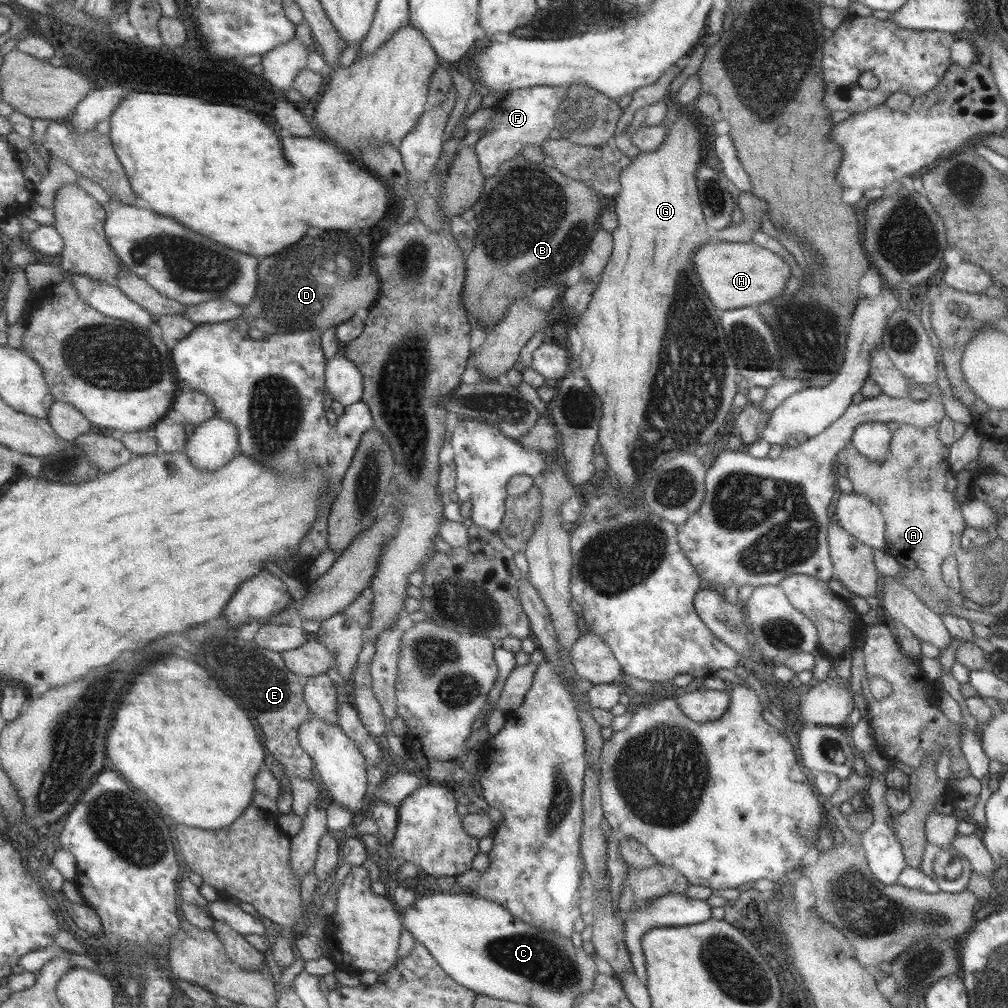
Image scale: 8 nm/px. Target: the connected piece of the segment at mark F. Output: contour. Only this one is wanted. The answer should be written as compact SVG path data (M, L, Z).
M529 86L508 91L496 99L490 121L484 126L480 137L472 145L479 170L483 176L493 176L500 164L513 160L523 146L539 146L548 139L554 128L554 114L566 98L566 87Z

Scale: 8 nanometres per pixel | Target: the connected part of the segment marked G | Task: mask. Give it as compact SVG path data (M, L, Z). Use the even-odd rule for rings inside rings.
M689 108L683 110L682 115L678 116L677 121L671 125L671 131L664 136L664 141L653 152L640 152L635 158L630 159L630 163L619 173L619 193L615 198L610 199L607 205L614 211L617 218L617 226L611 233L612 252L602 274L598 277L595 290L591 294L591 299L587 303L587 309L581 312L577 319L575 329L583 342L582 350L577 358L580 362L580 372L582 377L588 381L591 390L597 394L600 400L602 417L598 422L597 442L599 442L600 453L603 454L606 462L604 478L602 479L599 490L604 498L604 514L614 516L623 508L633 508L635 504L641 504L643 490L647 488L649 481L655 470L664 462L678 454L694 454L698 446L703 446L705 442L711 440L711 436L717 432L717 428L723 424L725 416L731 410L731 401L737 388L737 367L734 365L730 352L725 344L723 328L720 324L722 311L714 307L708 299L704 288L701 286L699 277L695 273L695 267L691 263L691 256L702 244L710 241L711 233L704 222L698 189L696 188L695 171L701 156L701 145L699 145L699 131L691 118L695 115Z

